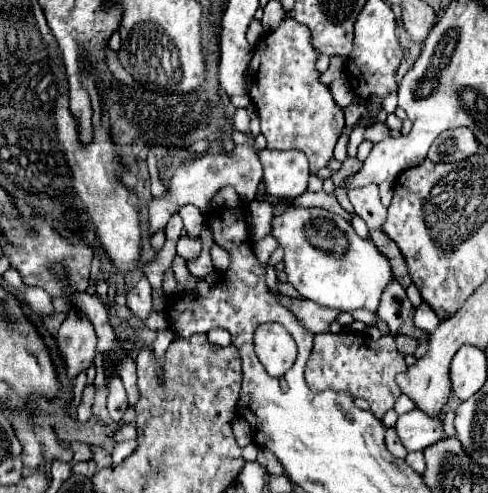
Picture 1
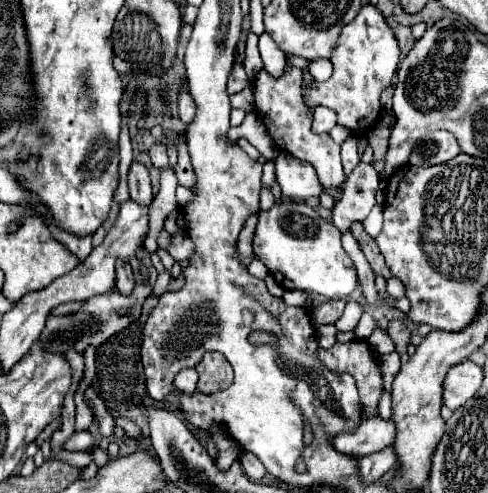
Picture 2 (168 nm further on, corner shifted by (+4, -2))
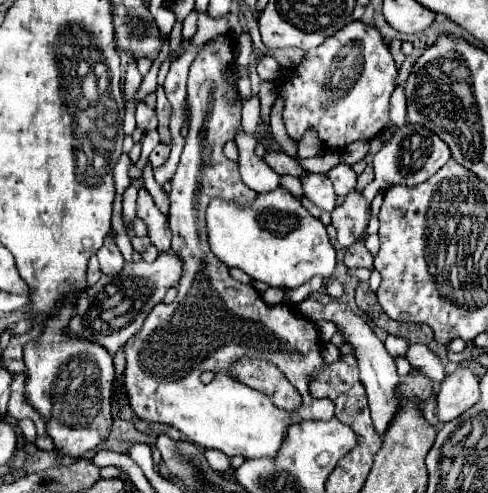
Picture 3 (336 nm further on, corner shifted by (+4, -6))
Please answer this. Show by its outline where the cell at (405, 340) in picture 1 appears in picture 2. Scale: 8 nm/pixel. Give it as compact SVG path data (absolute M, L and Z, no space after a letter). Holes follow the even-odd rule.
M392 326L388 328L388 334L394 338L398 352L404 352L404 350L406 350L406 346L408 346L408 342L410 342L410 334L408 334L404 328L402 328L402 330L394 330Z

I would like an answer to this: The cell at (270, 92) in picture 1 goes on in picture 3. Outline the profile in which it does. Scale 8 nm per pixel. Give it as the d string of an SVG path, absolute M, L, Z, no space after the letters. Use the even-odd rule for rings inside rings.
M338 164L328 172L338 196L348 196L356 188L356 172L348 164Z

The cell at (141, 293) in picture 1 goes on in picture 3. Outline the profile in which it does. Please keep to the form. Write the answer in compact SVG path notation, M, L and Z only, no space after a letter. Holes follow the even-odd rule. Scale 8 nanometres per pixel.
M110 236L104 240L102 248L96 252L96 258L100 262L102 274L108 274L110 278L118 276L118 272L120 272L120 268L124 264L124 258L122 258L120 250L116 248L116 244L114 244L114 240Z

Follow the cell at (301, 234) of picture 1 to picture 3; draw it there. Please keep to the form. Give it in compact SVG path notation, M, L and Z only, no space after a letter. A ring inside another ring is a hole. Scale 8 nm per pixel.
M276 188L266 194L258 194L250 204L236 204L214 198L206 208L206 228L210 250L218 260L222 260L228 268L240 268L252 280L266 282L268 286L276 286L282 290L290 290L306 284L312 276L320 274L322 278L330 278L336 268L336 250L332 248L326 228L318 218L312 218L308 210L296 200L286 188Z

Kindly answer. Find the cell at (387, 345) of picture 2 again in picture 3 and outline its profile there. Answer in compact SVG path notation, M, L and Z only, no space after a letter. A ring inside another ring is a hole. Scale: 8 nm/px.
M411 344L405 357L413 367L428 374L428 378L434 382L440 382L446 376L446 370L444 370L440 358L427 345Z

